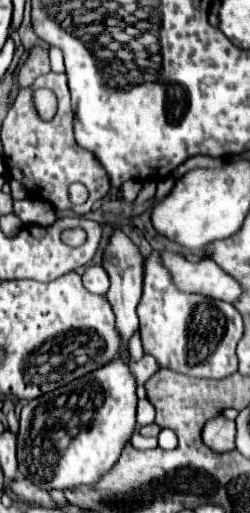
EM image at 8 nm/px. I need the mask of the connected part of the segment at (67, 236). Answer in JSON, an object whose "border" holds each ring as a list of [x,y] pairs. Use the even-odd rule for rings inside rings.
{"border":[[[66,229],[62,233],[62,241],[70,243],[72,247],[78,247],[78,245],[82,245],[86,241],[86,233],[82,229]]]}

